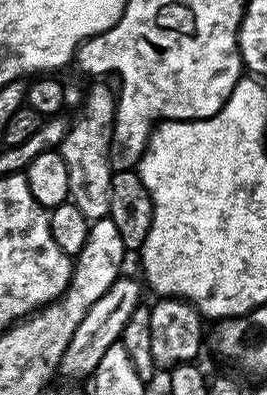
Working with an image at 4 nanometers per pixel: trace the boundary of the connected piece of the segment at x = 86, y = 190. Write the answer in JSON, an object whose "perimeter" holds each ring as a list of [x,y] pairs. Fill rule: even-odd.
{"perimeter":[[[95,83],[83,97],[83,110],[76,121],[67,127],[67,134],[57,152],[65,159],[69,170],[69,200],[75,204],[88,221],[99,221],[109,211],[109,187],[111,186],[111,136],[115,126],[117,93],[107,83]]]}

